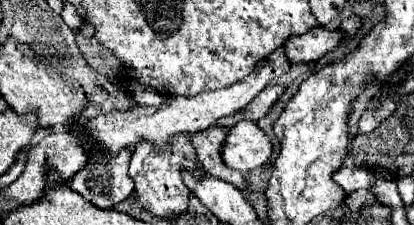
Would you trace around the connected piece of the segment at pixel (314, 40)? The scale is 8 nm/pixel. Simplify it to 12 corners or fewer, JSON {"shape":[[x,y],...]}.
{"shape":[[326,27],[288,39],[292,63],[310,63],[330,53],[344,33]]}

